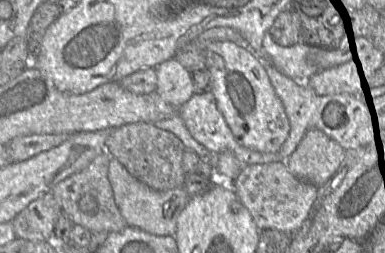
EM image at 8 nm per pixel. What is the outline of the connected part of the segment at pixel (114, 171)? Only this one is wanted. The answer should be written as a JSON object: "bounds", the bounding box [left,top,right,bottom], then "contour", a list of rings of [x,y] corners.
{"bounds":[108,158,191,236],"contour":[[[115,158],[110,159],[108,179],[115,203],[127,226],[136,227],[157,236],[174,236],[177,219],[191,198],[183,187],[164,192],[153,190],[134,178]]]}

